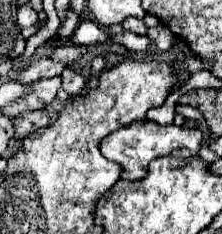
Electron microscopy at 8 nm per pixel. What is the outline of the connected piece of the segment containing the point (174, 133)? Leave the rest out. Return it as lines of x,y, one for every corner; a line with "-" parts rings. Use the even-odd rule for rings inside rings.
142,122
142,124
132,124
128,128
118,128
114,130
114,134
108,134
106,138
102,138
100,142
100,150
102,156
120,164
122,166
122,178
124,180
142,180
148,174
148,164
154,158
160,156
168,156
174,150
182,150
188,148
192,154
198,154
198,150
202,150
202,132
196,128
186,128
186,126
160,126
156,122

